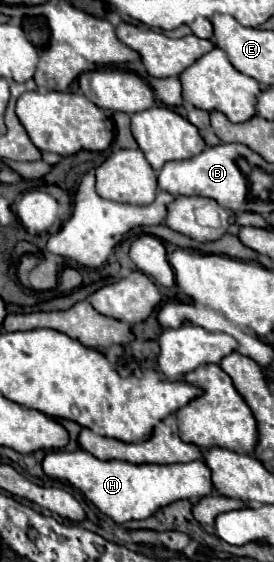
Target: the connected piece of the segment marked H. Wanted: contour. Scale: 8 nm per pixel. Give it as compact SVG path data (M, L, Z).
M52 451L44 457L44 473L56 479L66 479L86 500L90 499L104 515L116 523L130 519L146 519L156 513L158 507L170 505L180 499L200 499L212 493L214 485L210 469L202 459L190 463L141 464L126 461L100 461L92 453L78 451Z

